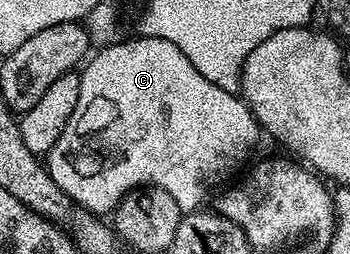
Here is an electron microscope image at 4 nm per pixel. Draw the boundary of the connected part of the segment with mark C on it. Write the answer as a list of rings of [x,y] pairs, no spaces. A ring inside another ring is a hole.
[[[142,34],[136,35],[136,37],[136,40],[121,41],[122,39],[120,39],[118,42],[100,47],[99,53],[95,57],[92,55],[82,65],[79,72],[81,94],[77,98],[77,106],[73,110],[61,138],[57,138],[53,150],[45,157],[47,173],[53,178],[53,182],[57,182],[57,186],[61,186],[61,190],[65,190],[65,194],[69,194],[69,198],[75,200],[76,204],[96,214],[114,213],[115,207],[131,191],[148,186],[169,190],[169,194],[173,194],[173,198],[177,198],[177,206],[183,213],[194,212],[204,207],[203,199],[206,198],[210,188],[218,189],[224,183],[222,180],[226,176],[233,175],[238,170],[239,164],[246,162],[247,155],[254,150],[255,143],[258,142],[259,136],[261,137],[261,129],[255,120],[255,115],[252,114],[244,100],[236,93],[221,90],[221,86],[209,82],[209,78],[205,78],[205,74],[201,74],[201,70],[197,70],[197,66],[193,66],[193,62],[189,62],[189,58],[185,58],[185,54],[181,54],[181,50],[177,50],[177,46],[173,46],[173,42],[169,42],[165,38]]]

